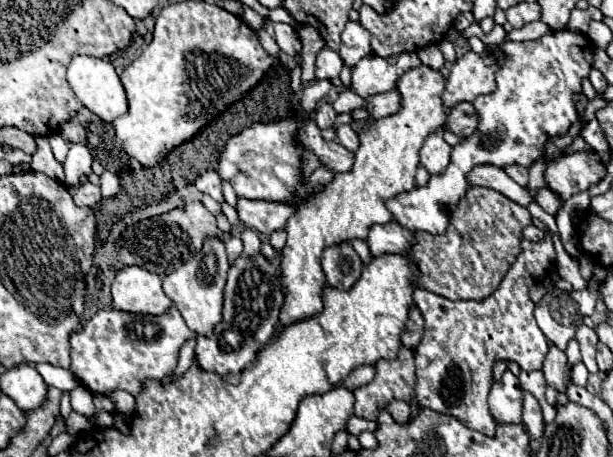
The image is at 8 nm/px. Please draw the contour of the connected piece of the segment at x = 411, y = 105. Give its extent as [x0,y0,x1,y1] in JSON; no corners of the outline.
[275,64,447,334]

